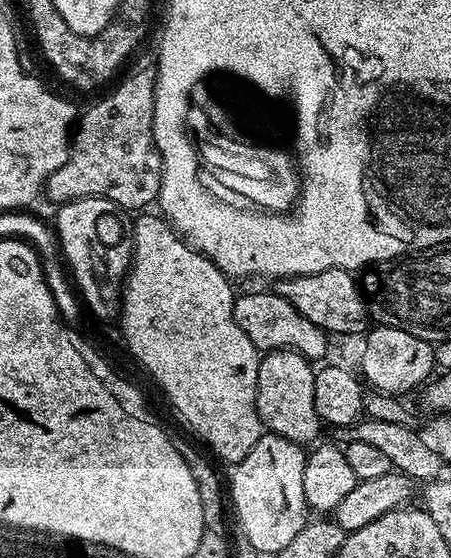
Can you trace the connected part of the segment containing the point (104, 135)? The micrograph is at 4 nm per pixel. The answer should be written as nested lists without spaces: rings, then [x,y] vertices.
[[[149,69],[143,70],[140,74],[131,74],[115,91],[112,92],[108,98],[103,98],[100,102],[95,102],[87,111],[82,111],[81,117],[77,122],[77,129],[73,134],[73,141],[69,146],[69,153],[65,164],[61,164],[61,168],[57,168],[57,172],[53,172],[53,176],[49,176],[47,185],[45,187],[46,197],[51,197],[55,204],[62,204],[64,202],[72,202],[78,198],[108,198],[113,200],[113,204],[119,206],[120,211],[128,212],[127,210],[135,210],[134,212],[142,211],[144,208],[156,201],[159,197],[159,189],[161,188],[161,156],[159,155],[159,149],[155,146],[153,140],[153,100],[155,99],[155,75]]]

